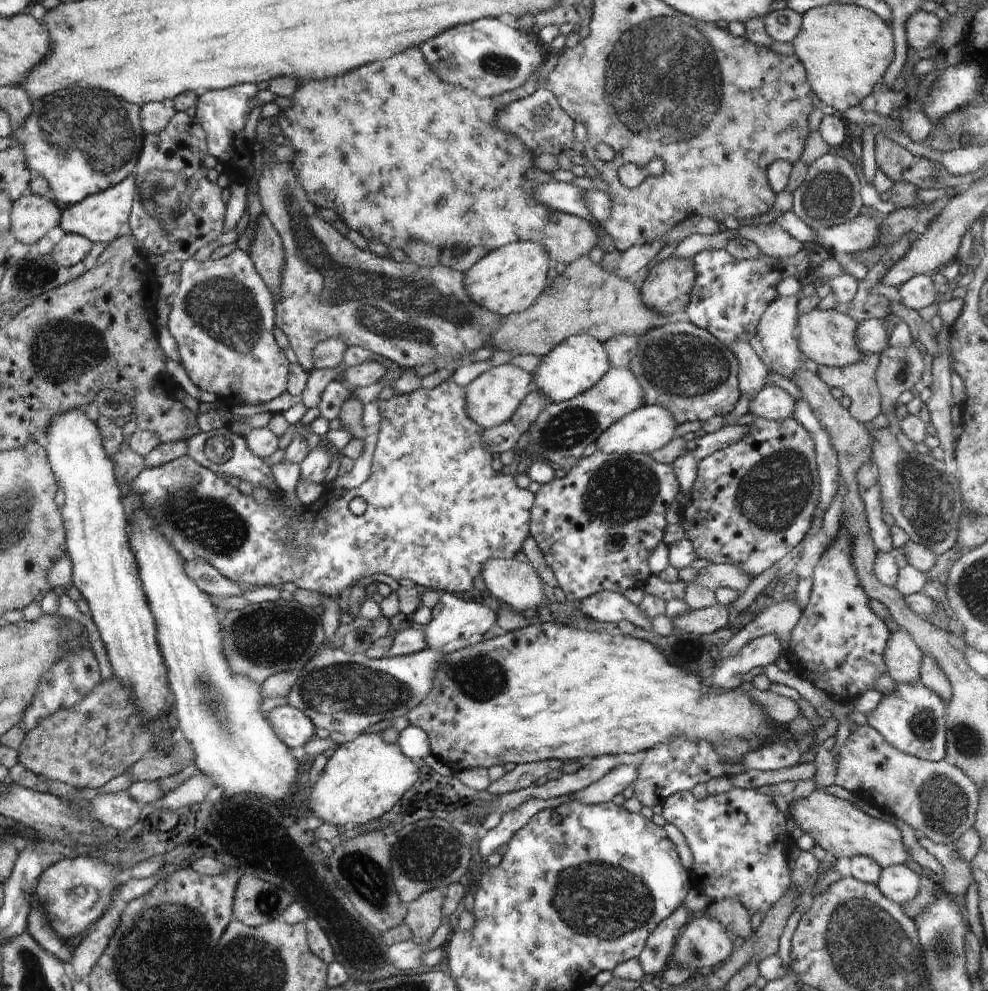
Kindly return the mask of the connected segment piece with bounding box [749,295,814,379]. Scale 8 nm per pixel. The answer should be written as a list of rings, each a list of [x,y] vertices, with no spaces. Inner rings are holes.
[[[796,295],[778,296],[765,308],[764,314],[756,325],[755,338],[749,343],[760,357],[760,360],[769,370],[782,374],[791,379],[791,376],[800,368],[800,365],[809,365],[813,369],[810,360],[806,359],[799,351],[797,344],[797,318],[799,315]]]

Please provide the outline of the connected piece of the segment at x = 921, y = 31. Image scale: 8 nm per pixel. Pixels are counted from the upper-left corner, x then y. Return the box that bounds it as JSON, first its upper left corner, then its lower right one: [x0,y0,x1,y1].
[904,11,941,51]

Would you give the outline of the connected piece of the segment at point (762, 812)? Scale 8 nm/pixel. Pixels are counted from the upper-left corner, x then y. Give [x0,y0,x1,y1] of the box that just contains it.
[661,787,794,918]

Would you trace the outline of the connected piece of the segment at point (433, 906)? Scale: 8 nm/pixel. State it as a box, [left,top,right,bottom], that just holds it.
[405,889,444,945]

